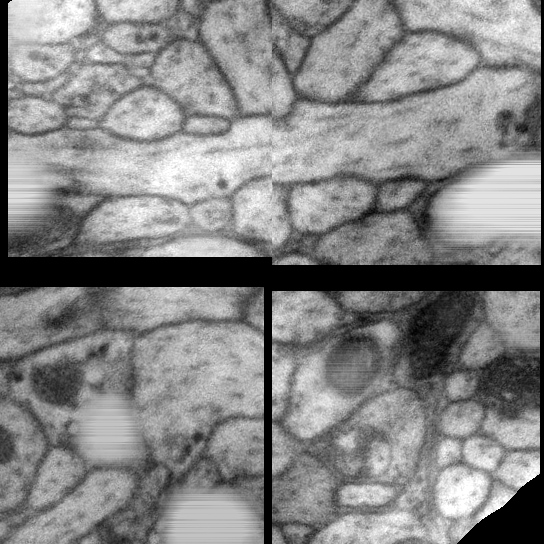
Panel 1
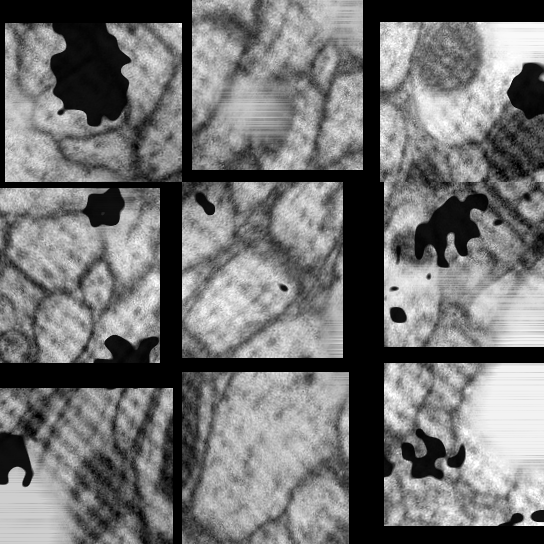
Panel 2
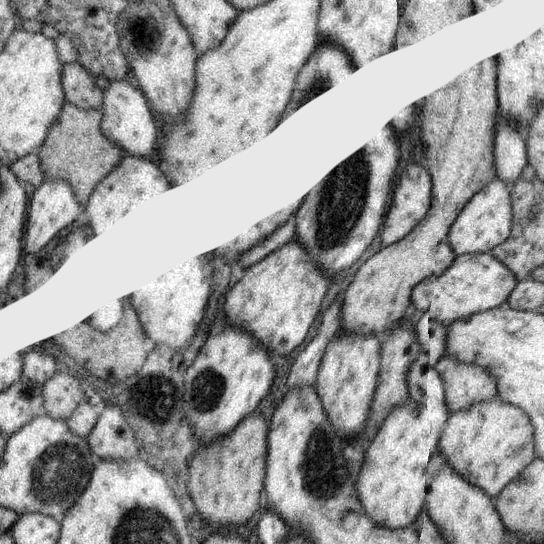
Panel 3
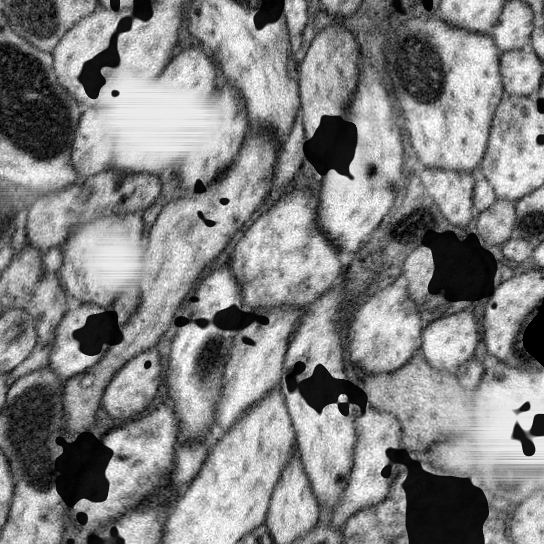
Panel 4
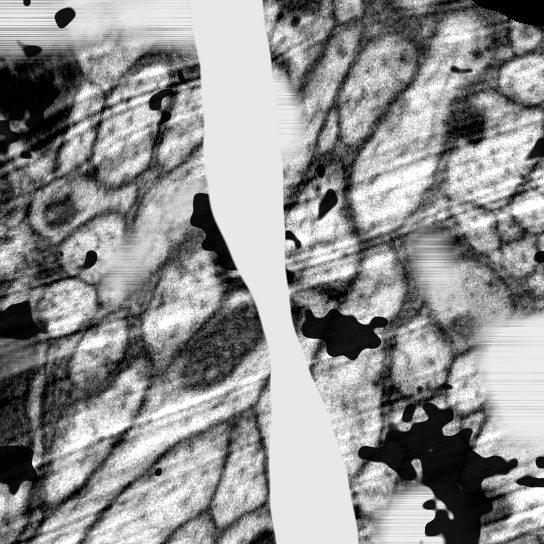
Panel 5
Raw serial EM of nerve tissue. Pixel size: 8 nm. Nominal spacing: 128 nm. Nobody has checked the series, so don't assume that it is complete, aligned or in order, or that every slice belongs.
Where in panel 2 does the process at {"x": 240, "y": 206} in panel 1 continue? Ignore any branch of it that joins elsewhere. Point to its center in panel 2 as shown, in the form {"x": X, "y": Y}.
{"x": 198, "y": 234}

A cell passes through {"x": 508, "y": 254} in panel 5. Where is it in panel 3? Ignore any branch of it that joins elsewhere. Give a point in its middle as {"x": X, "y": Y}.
{"x": 60, "y": 394}

